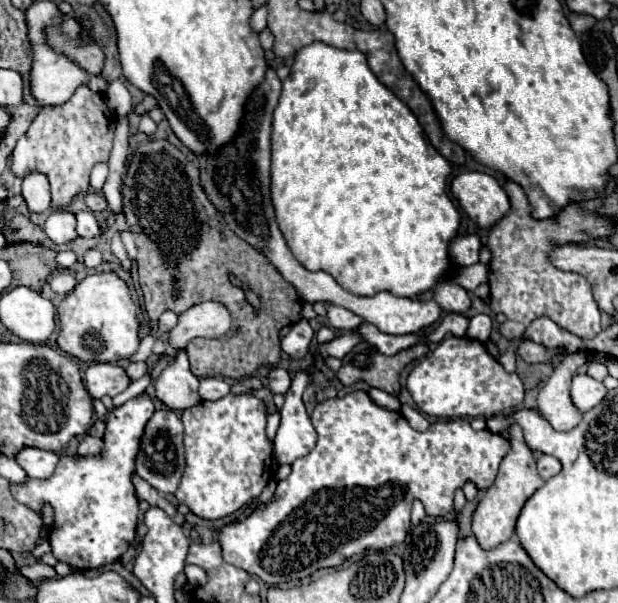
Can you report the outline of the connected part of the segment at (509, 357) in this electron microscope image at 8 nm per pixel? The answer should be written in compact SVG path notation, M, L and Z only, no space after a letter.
M513 340L513 342L511 342L511 348L509 348L505 354L501 354L501 358L499 358L499 362L503 364L503 368L505 368L507 372L513 372L513 370L515 370L515 352L517 352L517 342Z

